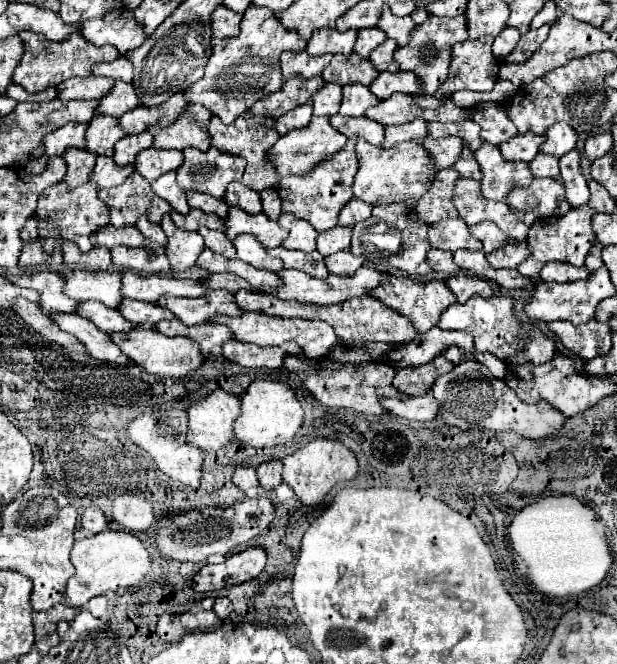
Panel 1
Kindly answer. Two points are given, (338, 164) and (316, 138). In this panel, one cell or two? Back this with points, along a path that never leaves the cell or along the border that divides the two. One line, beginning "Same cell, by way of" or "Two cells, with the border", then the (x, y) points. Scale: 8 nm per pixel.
Two cells, with the border (295, 175), (305, 176), (307, 173), (310, 173), (311, 169), (322, 163), (322, 160), (327, 160), (336, 152), (342, 150), (346, 145), (347, 139)

